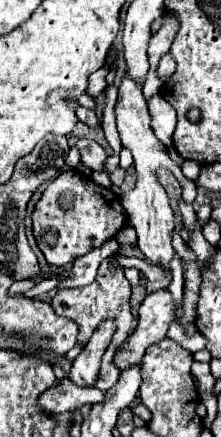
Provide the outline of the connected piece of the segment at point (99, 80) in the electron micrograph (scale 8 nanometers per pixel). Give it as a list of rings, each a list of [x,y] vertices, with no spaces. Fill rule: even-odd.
[[[109,54],[109,58],[107,58],[107,64],[99,70],[99,72],[93,72],[93,76],[89,76],[89,86],[87,86],[87,94],[91,96],[91,98],[97,98],[103,90],[105,90],[105,86],[107,86],[107,82],[105,82],[105,76],[107,76],[107,72],[109,72],[109,64],[115,60],[115,54]]]

